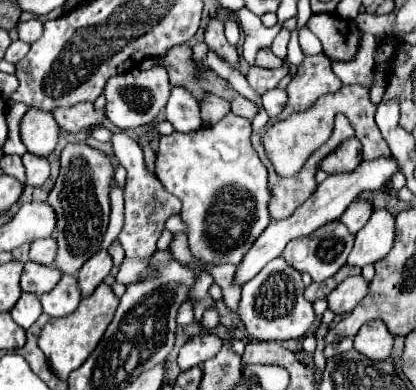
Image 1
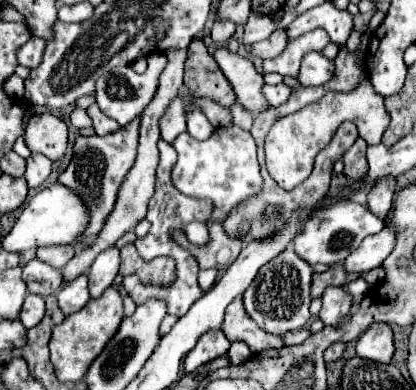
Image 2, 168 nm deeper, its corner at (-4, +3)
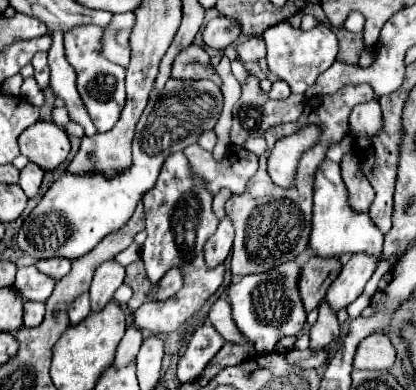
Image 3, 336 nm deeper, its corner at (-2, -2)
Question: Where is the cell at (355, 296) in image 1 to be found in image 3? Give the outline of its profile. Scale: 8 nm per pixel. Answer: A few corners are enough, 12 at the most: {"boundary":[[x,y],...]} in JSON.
{"boundary":[[320,305],[318,321],[312,325],[310,349],[324,349],[340,335],[336,313]]}

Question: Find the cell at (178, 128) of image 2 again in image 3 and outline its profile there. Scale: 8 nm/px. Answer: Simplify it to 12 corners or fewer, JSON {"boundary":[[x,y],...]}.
{"boundary":[[168,79],[122,173],[64,173],[18,245],[78,259],[126,225],[164,159],[214,129],[222,91]]}

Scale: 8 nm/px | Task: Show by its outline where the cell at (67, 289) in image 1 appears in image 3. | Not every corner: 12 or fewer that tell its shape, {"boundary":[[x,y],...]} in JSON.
{"boundary":[[88,293],[72,303],[70,323],[80,323],[90,315]]}

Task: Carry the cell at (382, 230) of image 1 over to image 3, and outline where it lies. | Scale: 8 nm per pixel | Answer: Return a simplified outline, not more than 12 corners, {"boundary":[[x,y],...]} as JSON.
{"boundary":[[356,253],[328,287],[336,313],[362,295],[378,259]]}

